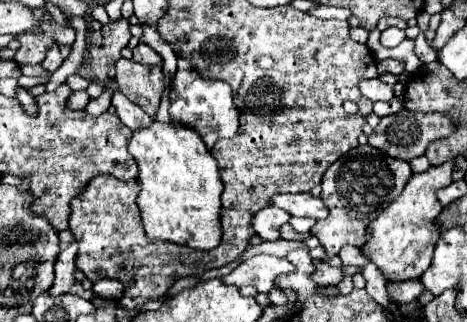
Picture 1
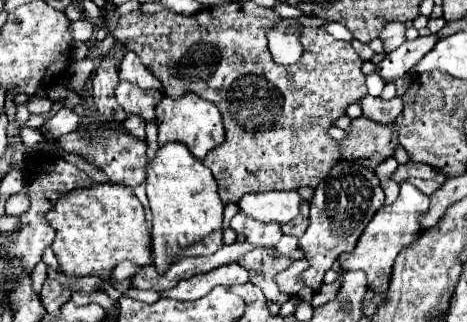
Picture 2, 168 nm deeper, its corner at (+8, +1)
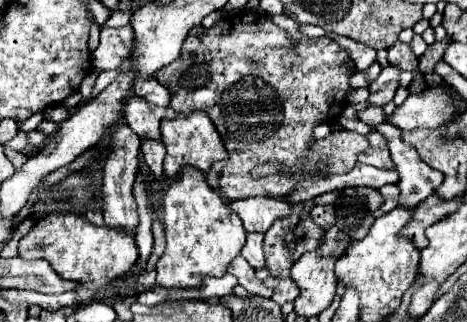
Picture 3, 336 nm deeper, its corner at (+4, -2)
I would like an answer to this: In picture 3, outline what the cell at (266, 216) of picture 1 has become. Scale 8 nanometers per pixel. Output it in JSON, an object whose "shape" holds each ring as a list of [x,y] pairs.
{"shape":[[[248,234],[248,240],[246,240],[246,246],[242,248],[242,256],[248,260],[248,264],[254,268],[254,270],[260,270],[264,268],[264,252],[262,252],[262,242],[264,242],[264,234]]]}

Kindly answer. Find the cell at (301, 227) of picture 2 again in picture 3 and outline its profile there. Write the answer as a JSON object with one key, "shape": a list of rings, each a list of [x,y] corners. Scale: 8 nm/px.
{"shape":[[[318,204],[312,208],[312,218],[316,220],[316,224],[320,224],[324,230],[330,228],[330,224],[334,222],[334,204]]]}

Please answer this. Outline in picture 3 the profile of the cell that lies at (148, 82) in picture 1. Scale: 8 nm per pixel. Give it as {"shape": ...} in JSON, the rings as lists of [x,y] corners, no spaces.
{"shape":[[[138,96],[126,102],[124,114],[128,126],[140,136],[140,140],[160,140],[160,122],[164,118],[176,118],[172,108],[156,108]]]}

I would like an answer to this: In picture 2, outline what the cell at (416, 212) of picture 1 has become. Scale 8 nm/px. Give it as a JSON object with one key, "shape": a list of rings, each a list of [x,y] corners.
{"shape":[[[410,181],[400,183],[398,199],[392,205],[382,205],[378,209],[378,213],[372,217],[372,221],[368,223],[368,227],[360,235],[354,251],[342,253],[338,257],[340,265],[348,271],[350,269],[362,269],[368,277],[368,285],[374,287],[374,291],[380,291],[380,293],[388,291],[396,253],[400,253],[400,249],[404,245],[408,245],[408,241],[412,241],[412,237],[416,237],[416,229],[420,229],[420,217],[426,215],[428,205],[430,205],[428,195],[424,195],[420,189],[416,189]]]}

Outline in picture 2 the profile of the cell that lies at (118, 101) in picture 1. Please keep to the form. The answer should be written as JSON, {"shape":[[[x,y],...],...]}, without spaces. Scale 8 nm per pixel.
{"shape":[[[128,115],[126,121],[122,121],[122,127],[124,127],[128,133],[132,133],[132,135],[136,135],[136,137],[140,137],[140,139],[146,139],[144,125],[146,125],[144,119],[140,119],[138,115]]]}

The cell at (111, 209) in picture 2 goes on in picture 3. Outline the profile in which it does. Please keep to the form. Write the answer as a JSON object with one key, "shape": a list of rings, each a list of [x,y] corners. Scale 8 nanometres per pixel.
{"shape":[[[50,214],[40,218],[34,228],[20,240],[20,258],[46,260],[54,272],[64,278],[78,282],[76,302],[88,302],[102,286],[110,280],[126,276],[138,260],[136,242],[126,232],[116,232],[108,226],[92,226],[80,214]]]}

